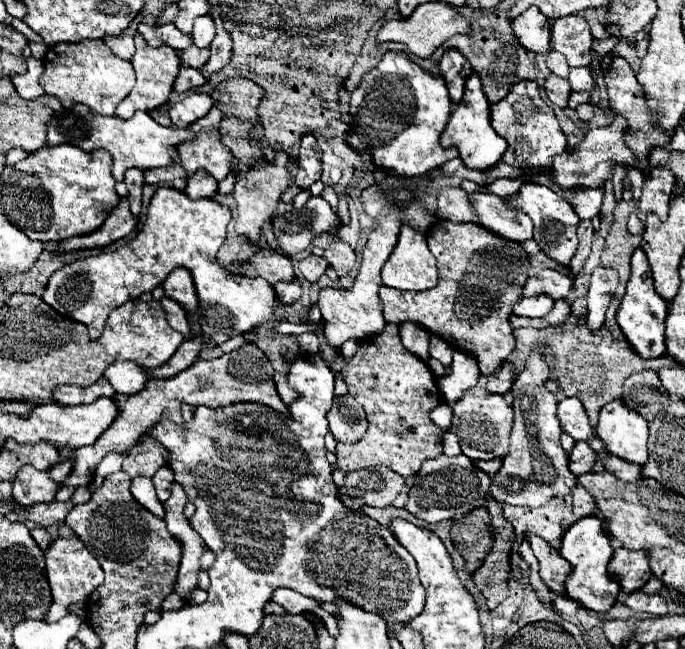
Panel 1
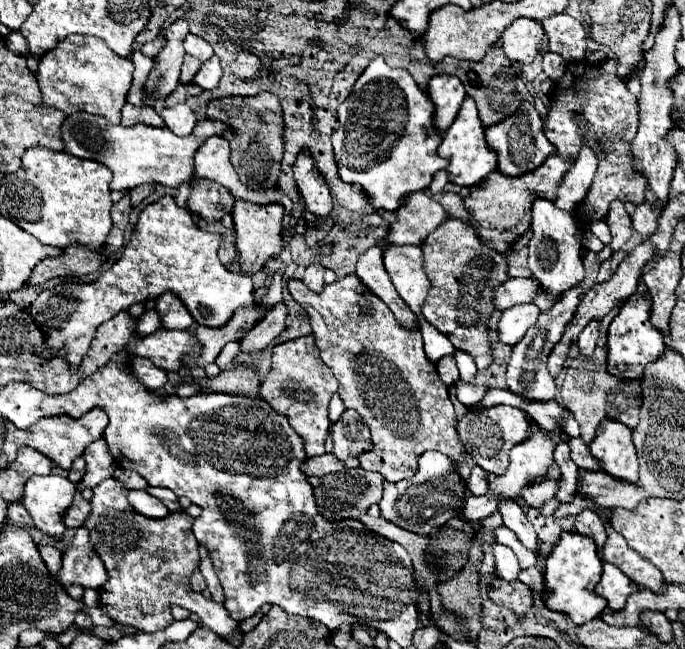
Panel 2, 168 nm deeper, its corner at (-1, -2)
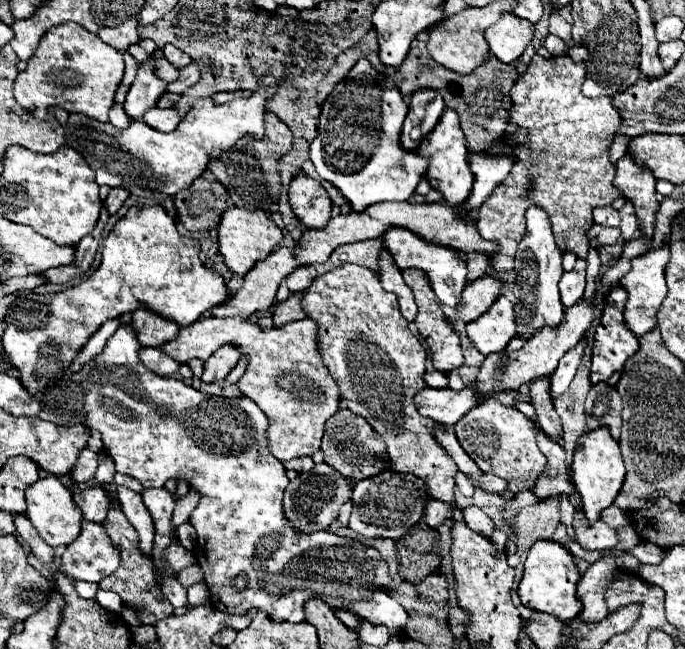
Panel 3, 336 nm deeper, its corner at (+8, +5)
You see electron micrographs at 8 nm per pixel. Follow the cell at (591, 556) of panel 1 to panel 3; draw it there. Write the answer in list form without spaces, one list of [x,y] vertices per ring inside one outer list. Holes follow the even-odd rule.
[[[537,541],[525,559],[525,573],[519,583],[519,597],[523,605],[535,611],[549,613],[567,623],[575,619],[583,609],[583,603],[577,597],[579,579],[581,579],[581,573],[575,563],[575,557],[561,543]]]

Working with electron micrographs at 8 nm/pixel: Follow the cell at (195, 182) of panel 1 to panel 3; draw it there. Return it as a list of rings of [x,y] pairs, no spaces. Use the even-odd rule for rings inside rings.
[[[197,177],[191,189],[175,195],[175,207],[179,221],[189,231],[217,227],[227,209],[227,189],[215,179]]]

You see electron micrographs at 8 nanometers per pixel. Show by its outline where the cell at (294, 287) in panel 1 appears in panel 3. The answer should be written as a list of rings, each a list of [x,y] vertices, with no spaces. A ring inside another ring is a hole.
[[[223,345],[219,347],[207,361],[205,361],[205,371],[201,375],[203,381],[217,381],[229,375],[229,371],[237,365],[237,361],[241,359],[239,349],[235,349],[235,345]]]

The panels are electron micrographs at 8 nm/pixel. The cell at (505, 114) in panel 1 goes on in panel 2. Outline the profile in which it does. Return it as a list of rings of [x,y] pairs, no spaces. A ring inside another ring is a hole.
[[[522,102],[518,112],[512,114],[508,120],[502,120],[500,124],[486,128],[486,140],[488,148],[498,156],[498,170],[506,176],[522,176],[524,172],[532,172],[550,154],[554,154],[554,146],[548,142],[542,130],[542,118],[530,102]]]

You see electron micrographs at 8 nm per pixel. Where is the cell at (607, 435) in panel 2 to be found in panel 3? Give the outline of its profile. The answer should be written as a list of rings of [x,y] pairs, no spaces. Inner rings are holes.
[[[593,429],[581,435],[581,439],[577,441],[571,471],[577,493],[581,495],[581,509],[587,515],[589,523],[595,523],[601,517],[601,511],[615,501],[625,479],[625,463],[621,459],[621,449],[619,443],[611,437],[609,429]]]

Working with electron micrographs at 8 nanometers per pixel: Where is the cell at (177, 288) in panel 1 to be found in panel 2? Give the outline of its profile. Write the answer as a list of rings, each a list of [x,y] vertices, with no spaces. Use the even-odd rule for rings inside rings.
[[[160,296],[160,300],[156,300],[156,312],[160,316],[162,328],[168,328],[168,330],[188,330],[194,322],[188,316],[188,310],[184,308],[184,304],[176,300],[176,296]]]

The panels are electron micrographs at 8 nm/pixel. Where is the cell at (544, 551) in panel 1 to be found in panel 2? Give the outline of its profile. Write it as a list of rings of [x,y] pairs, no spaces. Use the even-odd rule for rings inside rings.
[[[498,498],[498,512],[504,520],[504,524],[518,536],[518,540],[526,546],[526,548],[536,548],[538,546],[538,538],[534,532],[534,526],[528,522],[524,510],[520,508],[520,504],[516,500]]]

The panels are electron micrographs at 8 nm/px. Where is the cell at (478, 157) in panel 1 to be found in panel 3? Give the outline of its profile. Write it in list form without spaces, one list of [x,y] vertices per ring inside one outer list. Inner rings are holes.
[[[445,109],[441,115],[439,123],[435,129],[421,141],[417,147],[417,153],[429,159],[429,169],[427,169],[427,179],[433,189],[439,189],[449,205],[459,205],[471,195],[471,185],[473,185],[473,173],[469,169],[469,149],[467,141],[463,137],[463,129],[459,129],[459,115],[455,109]]]

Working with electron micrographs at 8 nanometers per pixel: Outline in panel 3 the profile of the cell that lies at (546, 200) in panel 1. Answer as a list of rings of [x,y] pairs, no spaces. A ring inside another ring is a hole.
[[[529,207],[525,213],[527,219],[527,231],[523,241],[519,243],[517,255],[515,255],[515,269],[519,271],[513,281],[513,293],[515,293],[515,321],[517,321],[517,335],[531,337],[537,329],[545,325],[559,325],[563,319],[565,307],[559,299],[557,283],[561,279],[563,271],[563,251],[559,245],[555,245],[555,237],[551,233],[551,221],[547,217],[547,211],[541,207]]]

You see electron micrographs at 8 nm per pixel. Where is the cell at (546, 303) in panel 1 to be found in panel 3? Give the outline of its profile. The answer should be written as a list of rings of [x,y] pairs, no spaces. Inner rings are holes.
[[[499,297],[487,313],[467,325],[467,335],[483,353],[499,353],[515,337],[515,305]]]

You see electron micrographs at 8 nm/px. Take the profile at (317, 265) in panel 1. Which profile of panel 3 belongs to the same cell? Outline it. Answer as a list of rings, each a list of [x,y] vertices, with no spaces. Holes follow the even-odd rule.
[[[299,267],[295,269],[295,273],[291,273],[291,277],[287,277],[287,285],[289,285],[289,291],[291,293],[299,293],[299,291],[305,291],[309,285],[311,285],[311,273],[309,273],[309,267]]]

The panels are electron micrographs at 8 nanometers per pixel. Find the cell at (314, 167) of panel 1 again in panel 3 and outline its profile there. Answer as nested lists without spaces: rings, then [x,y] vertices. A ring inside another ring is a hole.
[[[299,173],[299,177],[291,181],[289,203],[307,229],[325,227],[331,219],[331,199],[325,187],[305,173]]]

